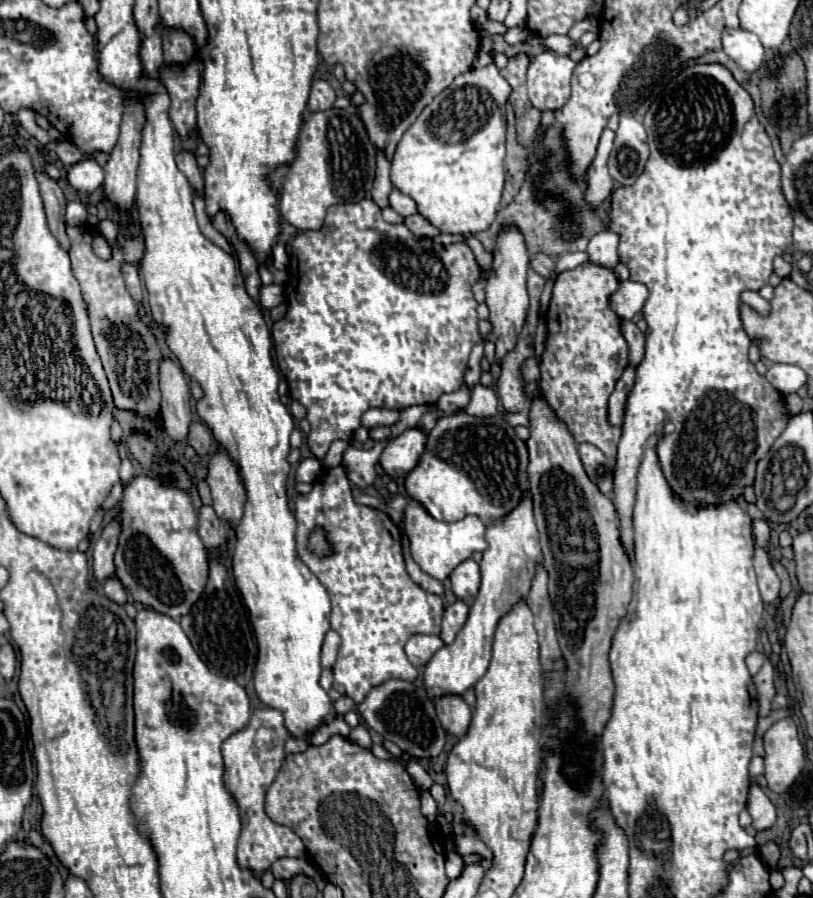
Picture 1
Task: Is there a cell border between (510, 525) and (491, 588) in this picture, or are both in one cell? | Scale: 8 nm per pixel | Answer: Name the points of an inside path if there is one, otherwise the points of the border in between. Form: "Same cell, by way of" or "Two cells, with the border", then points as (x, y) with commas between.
Same cell, by way of (503, 558)

